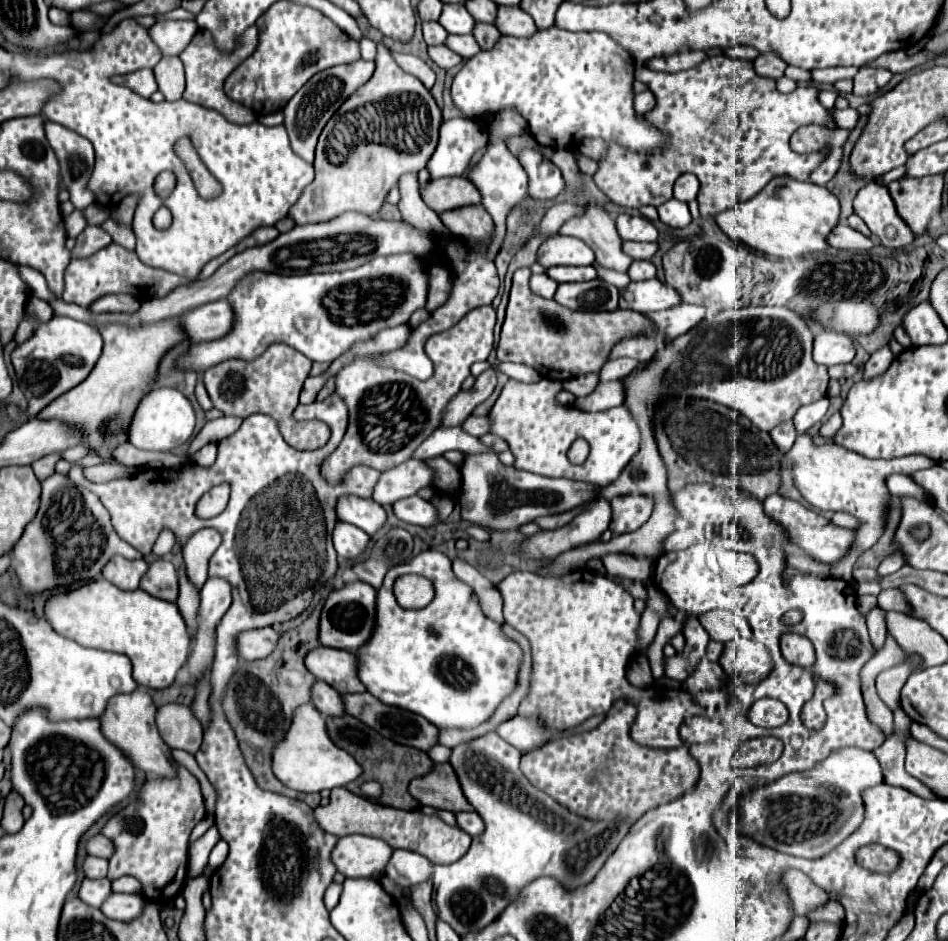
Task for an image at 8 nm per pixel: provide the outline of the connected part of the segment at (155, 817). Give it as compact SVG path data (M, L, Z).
M179 765L179 777L149 779L139 799L129 803L103 827L103 835L109 837L117 851L109 859L109 879L131 875L139 879L143 897L157 905L169 903L185 885L187 879L187 841L193 827L205 817L205 801L199 781Z

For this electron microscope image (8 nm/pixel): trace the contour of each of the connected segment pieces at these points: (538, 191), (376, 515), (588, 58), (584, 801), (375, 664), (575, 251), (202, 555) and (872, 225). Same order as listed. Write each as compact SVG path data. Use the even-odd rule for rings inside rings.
M525 149L519 153L519 161L529 175L529 195L533 199L555 199L565 189L563 175L541 153Z
M341 497L337 501L337 517L339 521L351 523L363 529L367 535L375 535L387 521L387 513L373 499L359 497Z
M551 25L549 29L537 29L533 37L501 37L493 49L481 51L475 57L467 59L453 79L451 97L461 115L471 121L483 121L485 117L497 115L505 109L517 109L517 113L527 121L527 131L531 133L531 137L543 147L567 147L567 151L577 151L585 137L599 137L603 141L619 143L629 151L657 155L667 149L669 135L653 127L649 121L645 121L643 115L637 115L637 111L633 109L635 69L637 67L629 51L619 45L609 33L573 33Z
M627 699L615 701L609 715L605 717L605 721L599 727L585 731L585 733L559 737L547 745L543 745L537 751L523 755L521 771L537 789L545 791L555 801L559 801L561 805L569 807L571 811L575 811L579 815L585 815L591 819L625 817L629 821L637 821L643 813L657 807L659 803L673 801L673 799L681 797L685 791L693 789L699 779L701 769L685 745L679 749L647 749L647 747L637 745L629 737L631 723L637 715L635 709L637 709L637 705L629 703Z
M423 551L423 553L419 553L411 563L397 565L397 567L393 567L393 569L387 571L385 581L383 581L383 585L381 585L379 591L377 591L377 625L375 625L373 641L369 641L369 645L363 645L363 647L357 651L357 657L359 657L359 677L361 677L363 685L369 689L369 693L373 693L373 695L375 695L377 699L381 699L383 703L393 705L393 707L401 707L401 709L409 709L409 711L413 711L413 713L417 713L417 715L423 715L425 719L433 721L433 725L437 725L439 729L473 729L473 727L477 727L477 725L481 725L481 723L489 721L491 715L495 713L495 709L501 705L501 701L515 691L519 667L521 667L521 661L523 661L523 651L521 651L521 647L519 647L513 639L509 639L509 637L501 631L501 625L499 625L499 623L487 619L483 613L477 611L477 597L475 597L473 593L470 593L471 588L467 584L458 580L457 577L453 575L451 568L452 562L449 561L447 555L443 555L443 553L439 553L439 551ZM405 573L415 573L415 575L427 577L427 579L433 583L433 587L435 587L435 597L433 597L433 601L431 601L427 607L423 607L423 609L401 609L401 607L399 607L399 603L397 603L397 599L395 599L395 595L393 595L393 583L395 583L397 577L401 577L401 575L405 575Z
M553 235L539 247L539 259L545 267L555 265L593 265L595 253L577 237Z
M199 529L185 541L183 559L185 559L187 575L197 587L203 587L203 583L207 581L209 557L213 557L219 543L221 543L221 535L215 529Z
M869 183L859 189L855 197L855 213L867 223L873 235L879 237L883 247L901 249L909 247L915 241L915 233L897 217L893 199L889 197L887 187Z

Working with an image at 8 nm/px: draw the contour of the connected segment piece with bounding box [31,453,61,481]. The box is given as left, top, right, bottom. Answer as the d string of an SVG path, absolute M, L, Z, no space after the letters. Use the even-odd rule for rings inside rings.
M53 453L53 455L47 455L47 457L41 457L39 461L35 461L31 467L33 467L33 471L35 471L35 477L39 479L39 481L45 481L49 475L53 475L55 473L55 463L59 461L61 457L59 457L59 453Z

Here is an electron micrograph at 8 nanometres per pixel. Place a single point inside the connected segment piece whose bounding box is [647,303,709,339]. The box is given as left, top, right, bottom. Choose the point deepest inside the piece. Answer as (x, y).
(673, 322)

